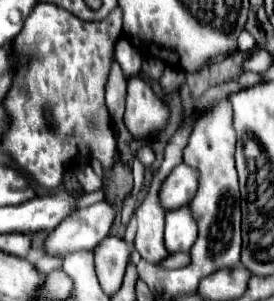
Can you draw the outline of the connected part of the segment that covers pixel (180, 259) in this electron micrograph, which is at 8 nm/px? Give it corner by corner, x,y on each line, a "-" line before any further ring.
178,252
178,254
170,254
170,256
166,256
164,258
164,262
160,262
158,266
162,266
162,268
182,268
182,266
186,266
190,262
190,253
189,252

